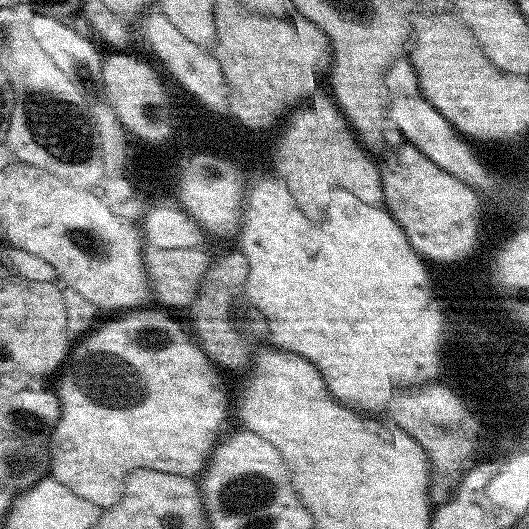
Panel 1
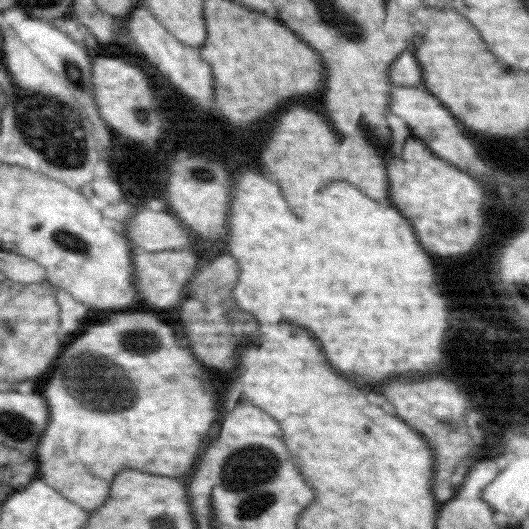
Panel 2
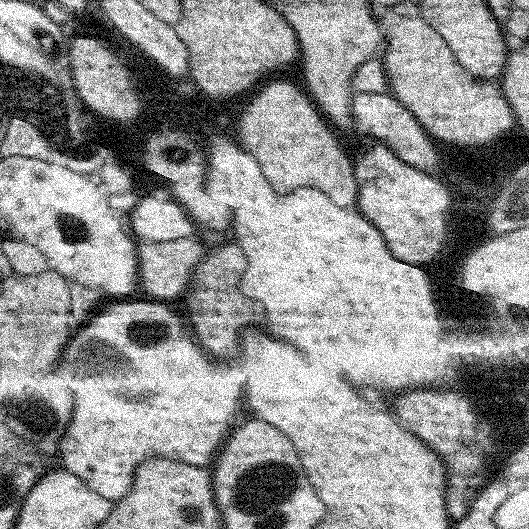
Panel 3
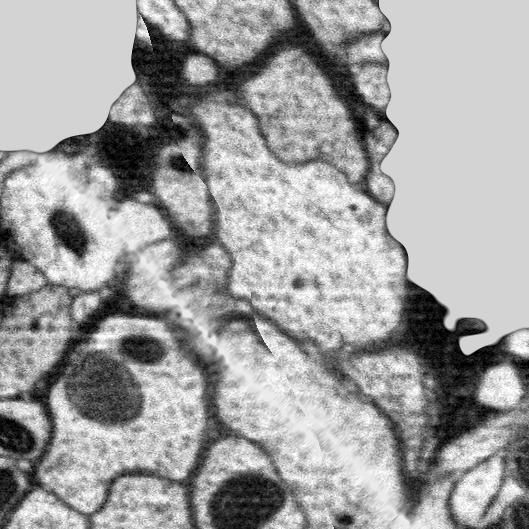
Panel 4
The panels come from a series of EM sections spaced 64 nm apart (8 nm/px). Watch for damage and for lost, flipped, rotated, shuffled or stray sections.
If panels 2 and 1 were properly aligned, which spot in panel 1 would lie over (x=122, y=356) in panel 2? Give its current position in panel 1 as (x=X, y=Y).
(x=130, y=353)

